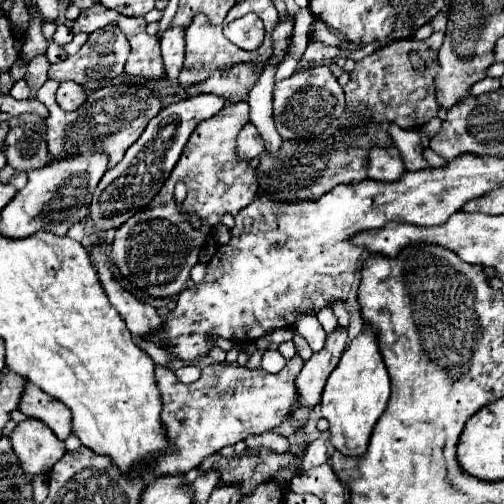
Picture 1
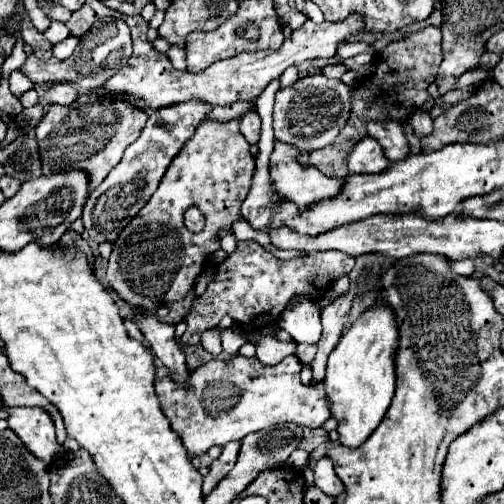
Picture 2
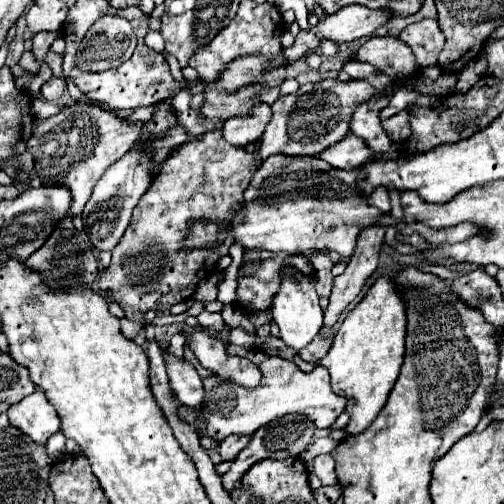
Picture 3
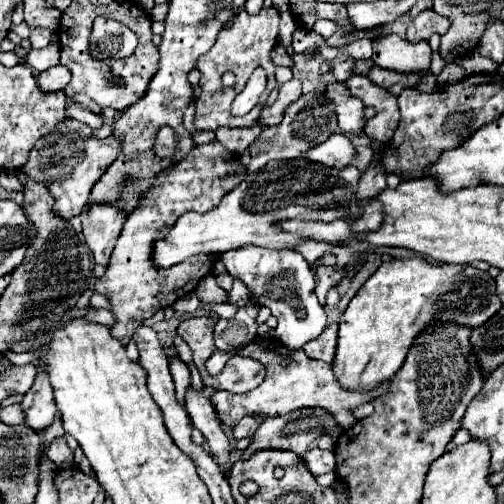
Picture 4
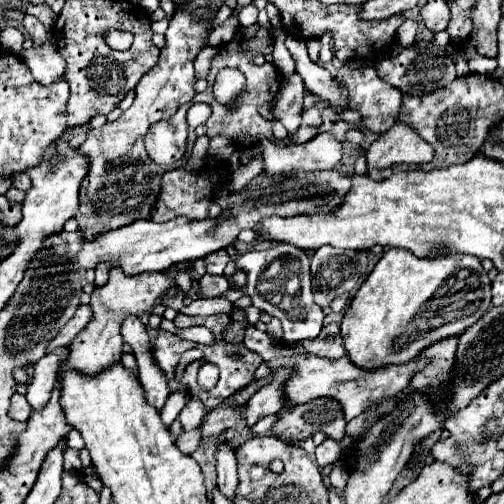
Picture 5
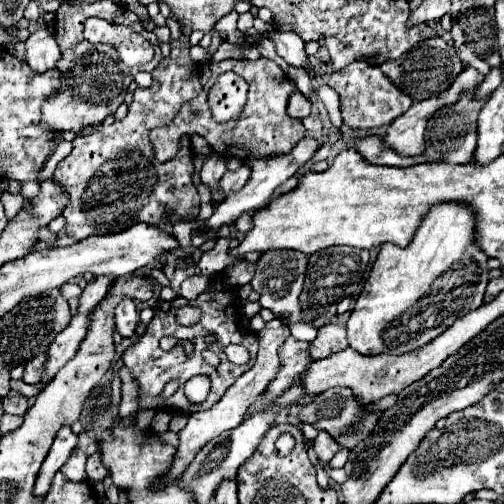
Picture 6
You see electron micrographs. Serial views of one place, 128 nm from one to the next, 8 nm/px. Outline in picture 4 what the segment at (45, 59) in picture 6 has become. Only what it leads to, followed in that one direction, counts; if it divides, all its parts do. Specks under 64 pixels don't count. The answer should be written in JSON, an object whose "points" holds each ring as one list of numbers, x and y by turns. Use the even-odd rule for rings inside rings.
{"points":[[52,66,44,72,38,74,38,86,44,90,44,92,58,92,58,90,64,90,66,84,70,82,70,70,66,66]]}

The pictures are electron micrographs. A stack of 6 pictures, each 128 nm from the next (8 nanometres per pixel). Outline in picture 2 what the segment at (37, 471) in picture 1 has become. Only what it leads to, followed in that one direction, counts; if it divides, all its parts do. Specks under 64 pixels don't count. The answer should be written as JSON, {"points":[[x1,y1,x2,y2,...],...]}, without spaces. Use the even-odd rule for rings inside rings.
{"points":[[4,408,8,416,10,430,16,432,16,436,24,442,28,452,32,452,36,458,44,460,46,464,52,464,56,456,64,452,64,448,56,442,54,424,50,420,50,414,42,408]]}

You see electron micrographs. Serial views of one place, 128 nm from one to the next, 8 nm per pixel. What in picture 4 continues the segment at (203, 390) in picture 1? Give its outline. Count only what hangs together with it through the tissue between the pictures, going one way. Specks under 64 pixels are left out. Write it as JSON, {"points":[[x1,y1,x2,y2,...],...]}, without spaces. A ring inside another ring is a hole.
{"points":[[272,339,254,340,249,345,230,351,228,354,247,356,262,362,266,368,266,378,264,382,250,392,244,394,232,394,226,390,216,390,212,394,212,406,216,410,216,414,220,416,220,422,234,428,244,416,260,416,260,418,272,418,272,416,284,416,288,412,294,412,298,408,324,408,328,414,334,416,334,420,342,426,342,428,350,428,356,420,352,416,352,410,358,408,364,402,372,402,376,396,388,392,390,382,384,382,378,390,372,390,368,394,364,392,354,392,354,390,344,390,332,372,330,364,324,364,320,360,312,360,308,358,302,350,288,350,282,344,274,342]]}

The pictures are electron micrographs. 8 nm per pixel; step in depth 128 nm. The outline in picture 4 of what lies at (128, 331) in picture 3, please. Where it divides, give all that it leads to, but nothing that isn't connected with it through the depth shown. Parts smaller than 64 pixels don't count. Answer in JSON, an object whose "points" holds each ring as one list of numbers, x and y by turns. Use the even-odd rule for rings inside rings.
{"points":[[102,308,88,312,88,316,86,316,86,318,88,318,88,320,92,320,92,322,98,322,98,324,104,324,104,326,116,324,116,318,112,316,112,312,108,312,108,310,102,310]]}

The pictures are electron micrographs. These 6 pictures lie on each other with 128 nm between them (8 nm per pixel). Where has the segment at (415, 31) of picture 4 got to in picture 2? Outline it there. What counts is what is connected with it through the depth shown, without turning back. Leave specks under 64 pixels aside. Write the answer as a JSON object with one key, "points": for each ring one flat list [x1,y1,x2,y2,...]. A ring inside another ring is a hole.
{"points":[[426,28,420,32,410,34,406,40,392,42,390,46,384,48,384,56,376,56,376,68,372,76,368,76,358,88,352,90,352,110,346,126,340,130,336,140,328,144,326,148,312,150,312,152,300,152,300,164,316,166,320,172,332,178,348,178,348,166,346,166,346,156,348,148,356,144,356,140,362,140,368,136,366,124,370,120,406,120,410,118,408,114,416,112,418,108,430,112,434,108,434,100,428,94,428,86,434,82,438,66,442,62,442,32,440,28]]}

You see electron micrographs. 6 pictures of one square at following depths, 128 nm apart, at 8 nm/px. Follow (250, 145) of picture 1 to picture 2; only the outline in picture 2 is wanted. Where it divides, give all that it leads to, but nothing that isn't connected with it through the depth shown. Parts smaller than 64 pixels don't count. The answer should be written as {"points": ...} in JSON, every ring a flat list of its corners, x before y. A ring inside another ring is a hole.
{"points":[[246,112,240,120,240,132,248,144,256,144,260,138,260,116,256,112]]}

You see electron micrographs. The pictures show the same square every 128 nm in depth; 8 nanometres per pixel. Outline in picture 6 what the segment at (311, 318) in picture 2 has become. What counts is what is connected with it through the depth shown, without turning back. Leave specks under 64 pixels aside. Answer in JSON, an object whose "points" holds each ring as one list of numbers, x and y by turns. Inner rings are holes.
{"points":[[268,250,256,262,256,274,250,280,250,286,260,294,260,298,258,298,260,306,272,310,276,318,284,320,284,324,290,328,290,332,296,340,312,342,316,338,318,330,312,322,306,322,302,318,302,308,300,308,300,292,302,292,302,286,304,286,306,264,308,264,308,256,304,256,302,252,296,252,296,250]]}

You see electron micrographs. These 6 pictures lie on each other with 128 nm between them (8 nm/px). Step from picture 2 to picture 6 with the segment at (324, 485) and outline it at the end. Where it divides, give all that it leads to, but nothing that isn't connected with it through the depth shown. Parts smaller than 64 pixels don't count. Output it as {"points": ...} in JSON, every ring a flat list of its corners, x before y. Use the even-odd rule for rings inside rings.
{"points":[[320,432,318,438,314,440,314,452,318,454,320,462,324,462,324,464,328,464,338,450,340,450,340,446,326,432]]}

